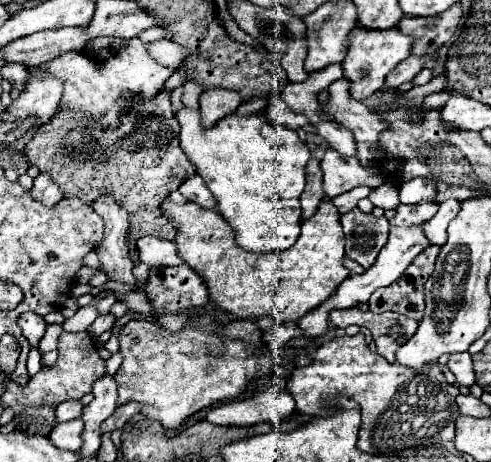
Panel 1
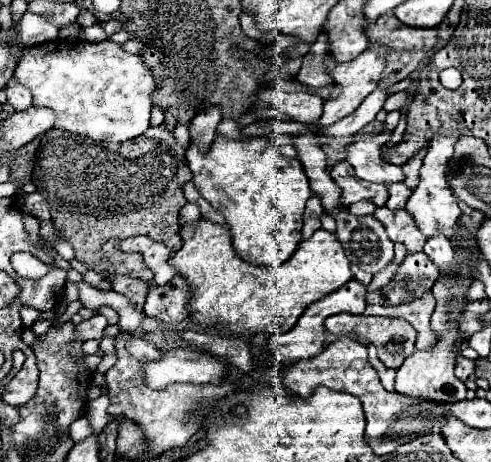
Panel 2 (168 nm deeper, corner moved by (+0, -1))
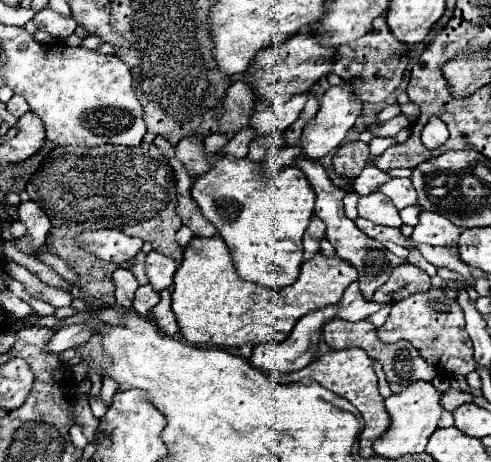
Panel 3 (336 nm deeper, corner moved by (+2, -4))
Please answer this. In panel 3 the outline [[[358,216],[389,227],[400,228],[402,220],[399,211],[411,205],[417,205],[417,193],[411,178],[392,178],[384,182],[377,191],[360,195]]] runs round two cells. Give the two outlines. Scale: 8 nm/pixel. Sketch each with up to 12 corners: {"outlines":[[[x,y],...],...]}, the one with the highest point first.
{"outlines":[[[390,177],[377,191],[398,211],[418,204],[411,178]],[[375,191],[360,195],[359,217],[402,226],[396,205]]]}

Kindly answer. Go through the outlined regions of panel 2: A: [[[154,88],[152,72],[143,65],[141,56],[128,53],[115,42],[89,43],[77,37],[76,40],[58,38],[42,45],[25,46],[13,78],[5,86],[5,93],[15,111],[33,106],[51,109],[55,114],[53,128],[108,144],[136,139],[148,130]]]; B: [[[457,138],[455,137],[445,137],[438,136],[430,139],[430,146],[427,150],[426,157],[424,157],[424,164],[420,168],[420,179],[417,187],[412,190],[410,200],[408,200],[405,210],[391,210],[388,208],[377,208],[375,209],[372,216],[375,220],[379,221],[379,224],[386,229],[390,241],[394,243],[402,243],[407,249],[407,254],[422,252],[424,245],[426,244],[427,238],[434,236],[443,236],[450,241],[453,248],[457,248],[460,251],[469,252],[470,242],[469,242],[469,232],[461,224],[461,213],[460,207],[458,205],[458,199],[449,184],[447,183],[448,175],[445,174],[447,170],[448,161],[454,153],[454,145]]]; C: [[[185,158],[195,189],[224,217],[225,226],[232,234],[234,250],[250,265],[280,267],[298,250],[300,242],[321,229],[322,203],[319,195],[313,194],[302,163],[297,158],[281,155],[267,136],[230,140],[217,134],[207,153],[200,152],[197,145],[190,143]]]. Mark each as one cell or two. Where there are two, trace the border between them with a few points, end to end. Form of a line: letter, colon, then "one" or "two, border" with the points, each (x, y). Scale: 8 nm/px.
A: two, border (12, 79), (29, 90), (33, 105)
B: two, border (404, 210), (408, 213), (414, 225), (427, 237)
C: two, border (312, 193), (303, 210), (302, 240)

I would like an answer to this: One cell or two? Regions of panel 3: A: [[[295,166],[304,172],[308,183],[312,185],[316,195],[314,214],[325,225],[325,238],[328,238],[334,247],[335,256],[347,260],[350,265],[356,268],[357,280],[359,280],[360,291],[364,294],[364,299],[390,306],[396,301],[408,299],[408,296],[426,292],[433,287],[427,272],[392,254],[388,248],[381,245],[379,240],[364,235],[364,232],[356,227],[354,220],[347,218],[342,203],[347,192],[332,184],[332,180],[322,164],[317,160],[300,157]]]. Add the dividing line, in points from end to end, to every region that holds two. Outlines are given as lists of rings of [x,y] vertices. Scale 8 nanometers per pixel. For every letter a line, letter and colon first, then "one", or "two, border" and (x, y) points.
A: two, border (405, 261), (400, 263), (372, 294), (372, 301)

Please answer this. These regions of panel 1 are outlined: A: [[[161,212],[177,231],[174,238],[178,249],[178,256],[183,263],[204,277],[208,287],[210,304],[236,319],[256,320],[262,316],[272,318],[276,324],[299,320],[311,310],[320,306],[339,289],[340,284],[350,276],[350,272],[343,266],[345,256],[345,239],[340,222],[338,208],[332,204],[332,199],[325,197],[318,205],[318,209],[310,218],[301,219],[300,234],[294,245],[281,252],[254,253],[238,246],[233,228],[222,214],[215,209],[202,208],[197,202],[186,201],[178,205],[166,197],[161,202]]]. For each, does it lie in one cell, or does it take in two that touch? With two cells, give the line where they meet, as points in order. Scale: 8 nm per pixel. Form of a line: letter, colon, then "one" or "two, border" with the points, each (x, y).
A: one

